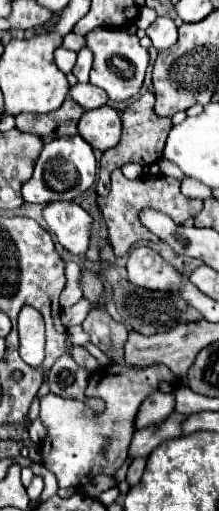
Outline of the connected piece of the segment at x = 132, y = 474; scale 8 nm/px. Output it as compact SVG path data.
M136 458L136 460L130 464L130 468L128 468L128 476L126 476L126 480L128 480L130 486L136 486L136 484L140 482L144 468L146 468L146 458Z

